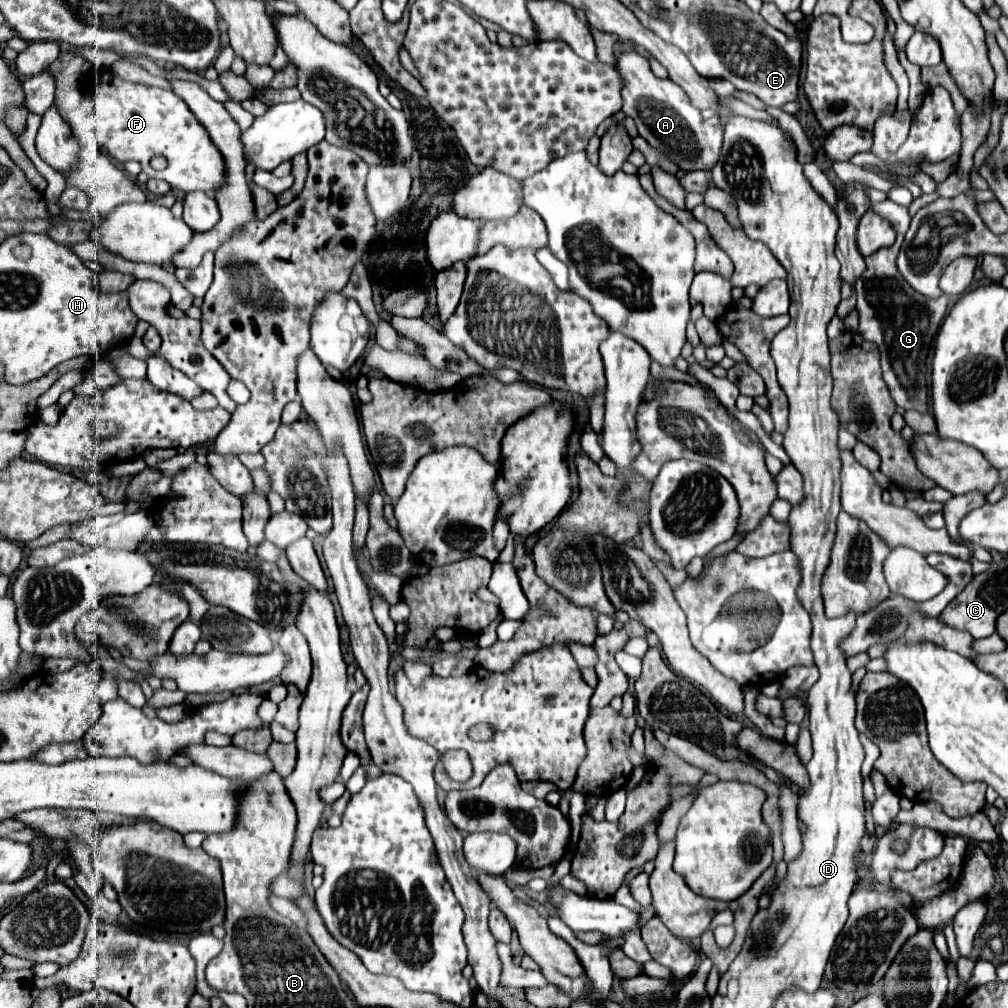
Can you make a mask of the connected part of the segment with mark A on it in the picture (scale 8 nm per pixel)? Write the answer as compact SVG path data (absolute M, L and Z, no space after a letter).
M619 41L615 69L623 81L621 95L623 107L621 115L633 117L639 135L655 149L665 153L679 169L711 169L717 163L723 143L723 125L717 117L701 117L701 111L695 109L687 95L671 79L659 79L653 75L649 61L635 51L633 41Z

